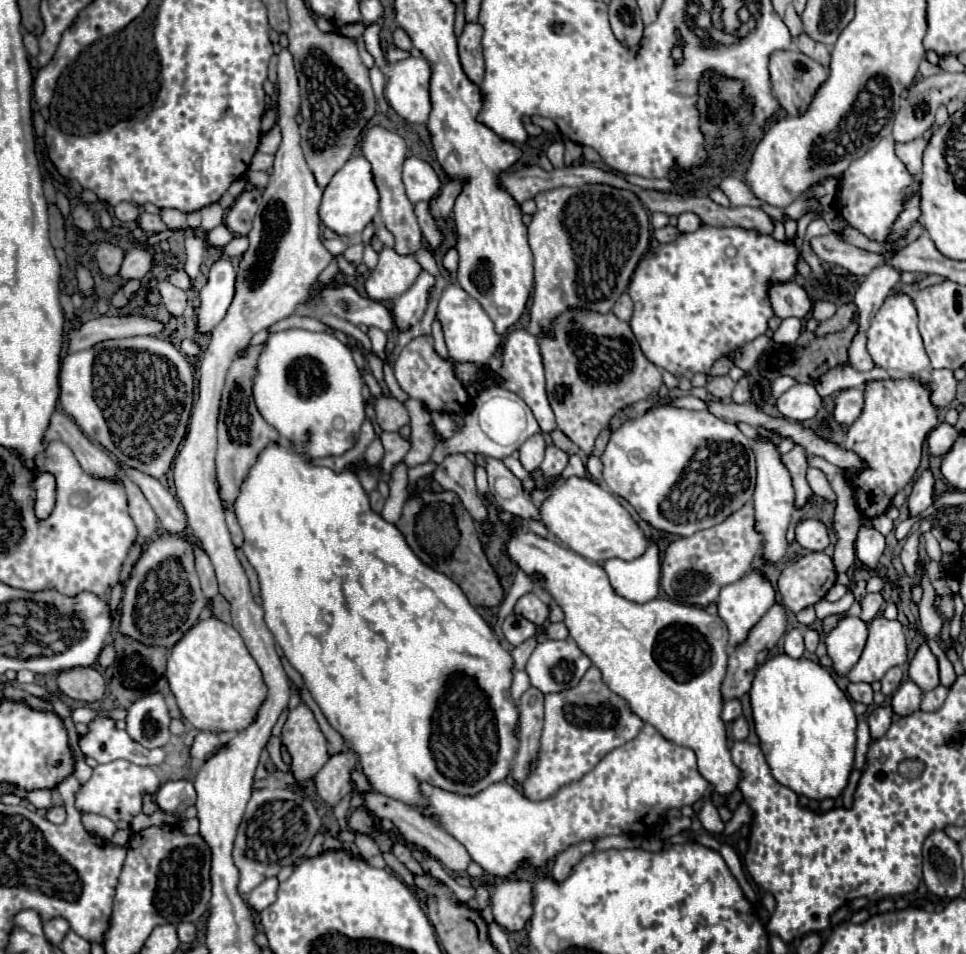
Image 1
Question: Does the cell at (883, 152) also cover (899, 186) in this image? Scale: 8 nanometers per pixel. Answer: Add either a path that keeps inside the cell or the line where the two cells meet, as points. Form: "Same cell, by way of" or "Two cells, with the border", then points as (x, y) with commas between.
Same cell, by way of (896, 168)

